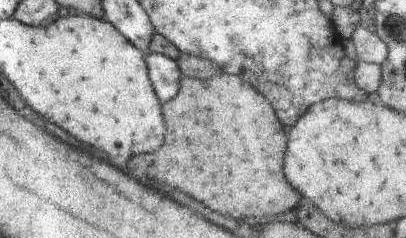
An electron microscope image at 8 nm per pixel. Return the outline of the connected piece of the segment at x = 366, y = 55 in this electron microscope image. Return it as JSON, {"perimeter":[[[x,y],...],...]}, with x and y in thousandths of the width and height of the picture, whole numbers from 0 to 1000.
{"perimeter":[[[897,101],[877,113],[865,164],[877,197],[882,256],[938,273],[951,252],[958,223],[953,185]]]}

